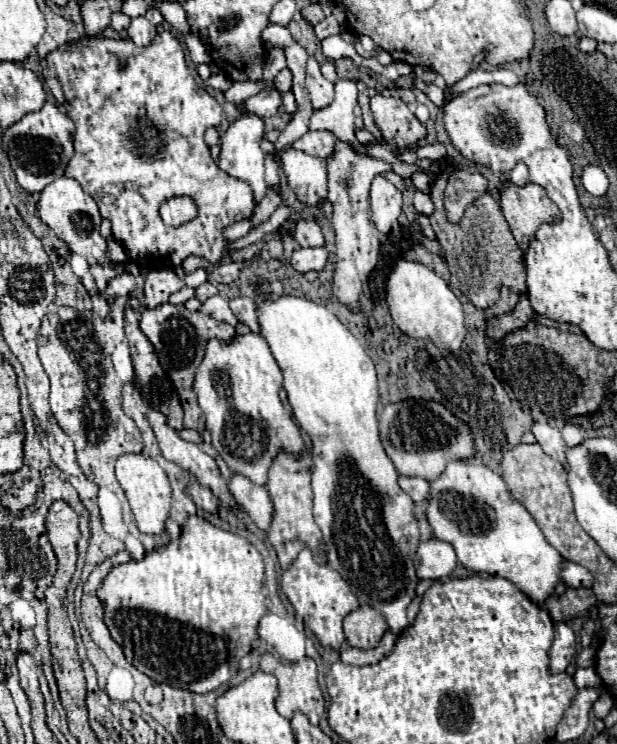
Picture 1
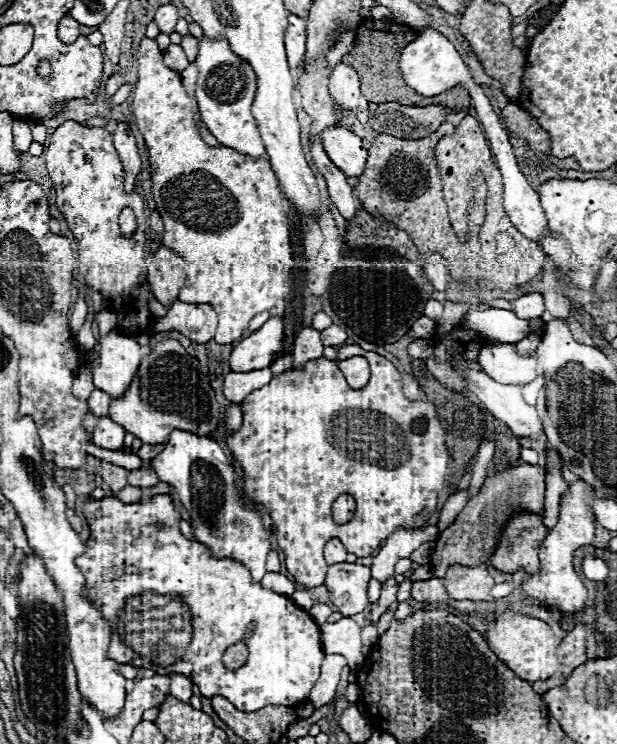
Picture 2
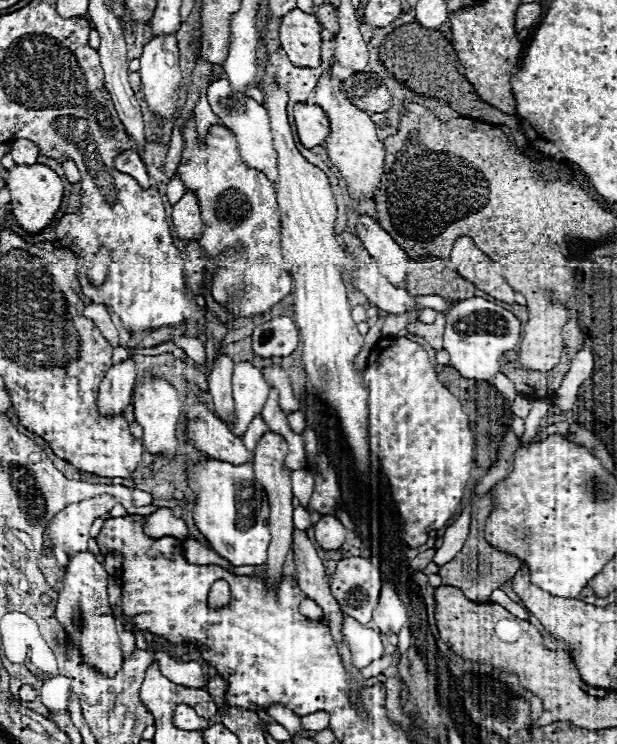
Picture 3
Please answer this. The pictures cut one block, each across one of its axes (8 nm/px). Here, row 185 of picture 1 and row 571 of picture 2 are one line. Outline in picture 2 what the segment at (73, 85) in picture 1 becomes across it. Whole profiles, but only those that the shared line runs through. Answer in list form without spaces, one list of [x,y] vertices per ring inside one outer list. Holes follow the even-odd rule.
[[[156,494],[132,504],[124,504],[114,496],[104,500],[86,498],[84,516],[90,526],[90,538],[86,542],[86,552],[76,558],[76,566],[86,578],[86,598],[100,610],[106,620],[110,620],[110,624],[114,624],[114,628],[126,598],[140,592],[180,594],[192,612],[194,634],[188,652],[180,662],[162,670],[162,674],[184,674],[192,680],[192,684],[200,688],[204,698],[224,696],[242,712],[256,712],[270,704],[284,704],[294,708],[302,698],[308,698],[312,686],[318,682],[320,666],[324,660],[318,624],[284,594],[276,594],[264,590],[260,584],[252,584],[250,572],[240,562],[214,558],[204,544],[184,538],[178,530],[180,514],[174,510],[172,498],[168,494]],[[252,622],[256,624],[256,630],[246,642],[250,652],[248,660],[242,668],[228,670],[222,664],[222,654],[228,646],[242,640],[246,628]]]

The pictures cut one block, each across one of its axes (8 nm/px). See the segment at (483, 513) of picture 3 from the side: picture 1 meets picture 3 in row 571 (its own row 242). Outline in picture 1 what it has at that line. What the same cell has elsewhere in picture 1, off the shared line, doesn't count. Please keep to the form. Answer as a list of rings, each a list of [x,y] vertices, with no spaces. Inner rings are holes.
[[[452,164],[446,166],[444,172],[440,172],[436,178],[434,178],[434,184],[432,184],[432,192],[430,192],[430,198],[434,202],[434,214],[430,216],[430,224],[436,232],[436,238],[440,242],[440,246],[444,248],[444,258],[446,258],[446,264],[448,264],[448,270],[450,270],[450,282],[468,298],[468,302],[472,302],[476,308],[490,308],[498,302],[500,298],[500,288],[506,286],[508,290],[516,292],[518,296],[522,296],[526,292],[526,270],[524,270],[524,252],[522,248],[518,246],[516,238],[512,236],[510,232],[510,226],[502,214],[502,208],[500,208],[500,202],[490,194],[482,194],[480,198],[476,198],[464,212],[464,220],[458,224],[458,226],[452,226],[448,220],[446,220],[446,214],[444,214],[444,204],[442,204],[442,198],[444,198],[444,188],[446,188],[446,182],[448,178],[452,176],[456,168]]]

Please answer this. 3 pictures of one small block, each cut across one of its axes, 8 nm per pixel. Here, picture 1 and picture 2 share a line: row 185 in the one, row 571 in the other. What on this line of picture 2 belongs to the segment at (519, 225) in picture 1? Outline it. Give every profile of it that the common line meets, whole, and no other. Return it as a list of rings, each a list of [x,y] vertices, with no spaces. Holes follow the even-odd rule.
[[[512,514],[498,538],[490,564],[502,572],[516,572],[518,568],[524,568],[528,574],[538,572],[538,548],[548,532],[540,514]]]

